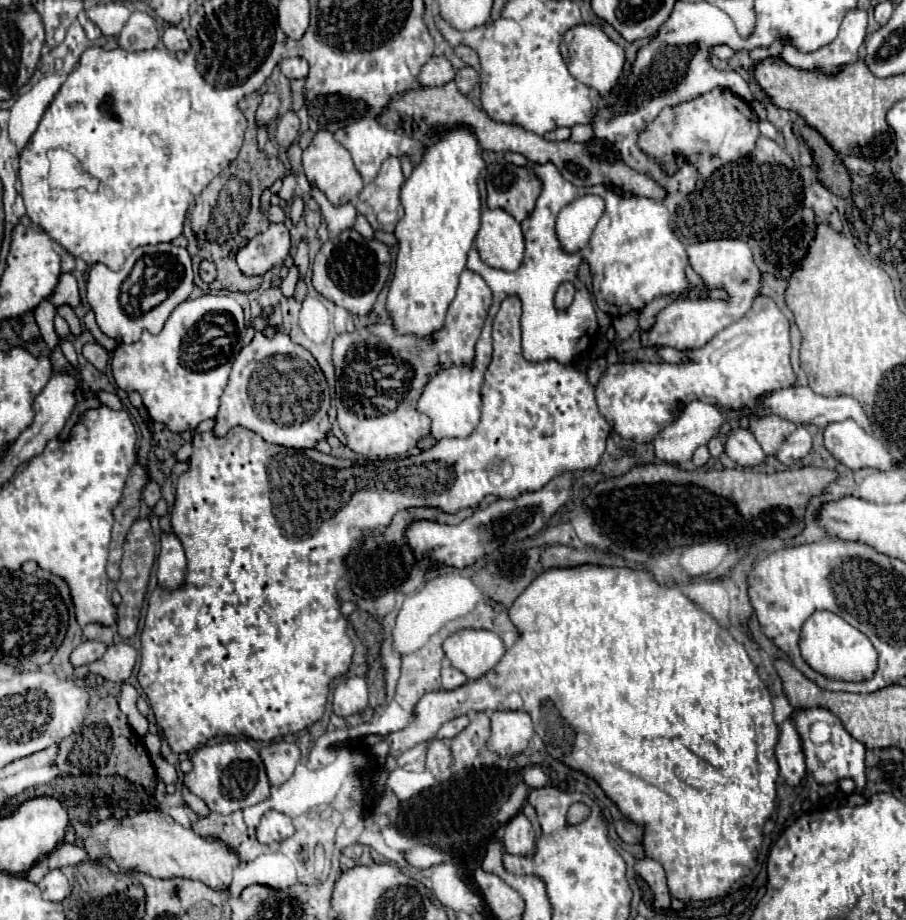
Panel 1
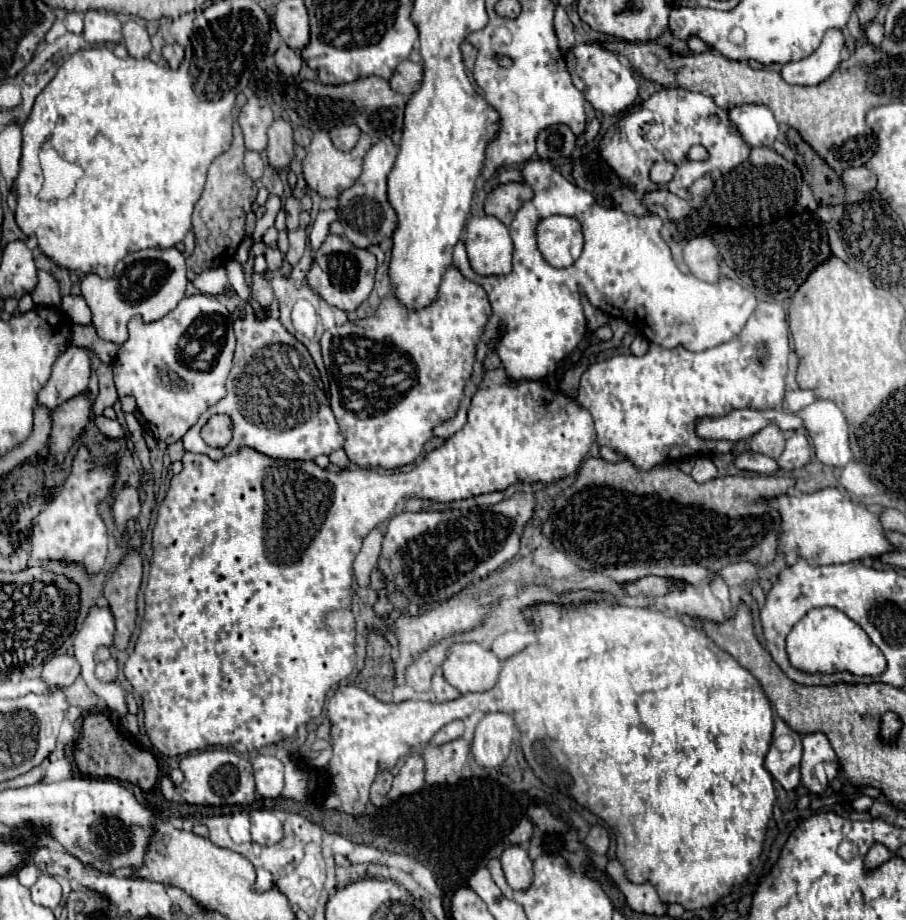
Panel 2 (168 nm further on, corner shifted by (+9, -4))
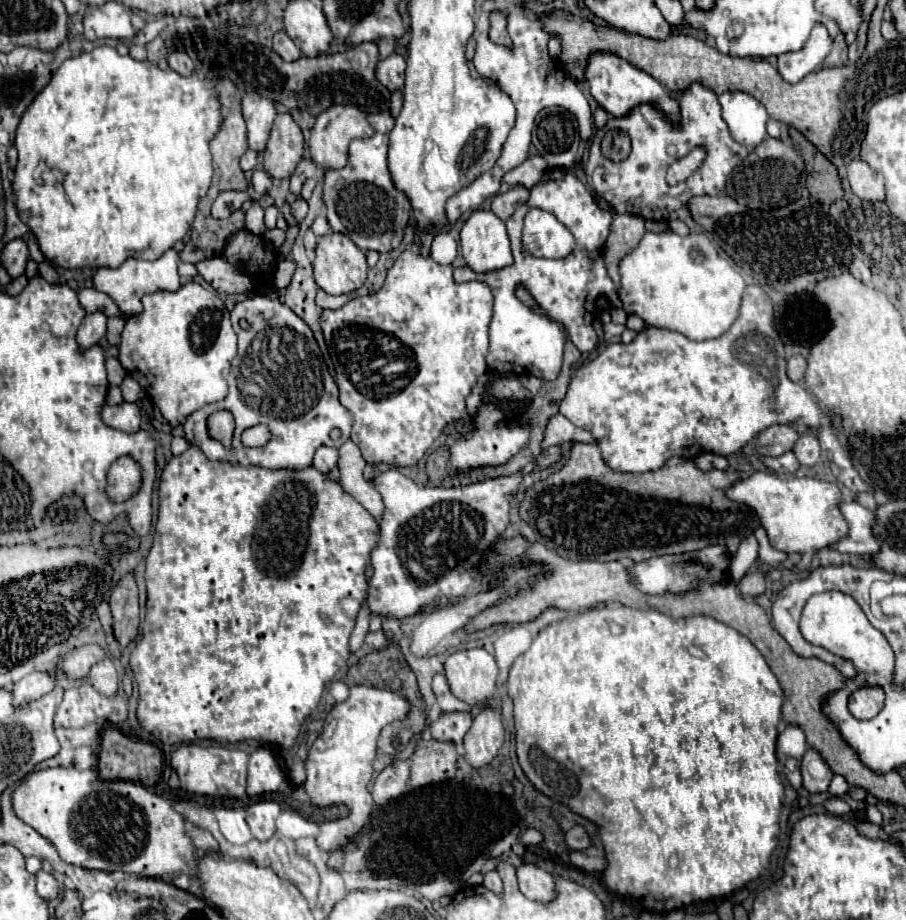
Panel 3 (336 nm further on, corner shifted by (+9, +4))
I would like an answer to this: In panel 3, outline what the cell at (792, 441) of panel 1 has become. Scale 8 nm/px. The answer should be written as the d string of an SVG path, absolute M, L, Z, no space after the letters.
M803 434L799 440L797 440L797 444L795 444L795 448L793 448L793 454L795 454L795 458L803 464L803 466L813 466L813 464L817 464L817 460L819 460L819 440L817 440L817 436L813 436L813 434Z

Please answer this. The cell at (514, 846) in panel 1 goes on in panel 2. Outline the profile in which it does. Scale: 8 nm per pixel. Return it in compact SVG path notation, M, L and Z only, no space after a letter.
M517 844L505 846L505 850L501 854L501 866L503 866L505 878L511 888L523 890L523 888L527 888L527 884L531 884L533 862L529 860L529 854L521 846L517 846Z

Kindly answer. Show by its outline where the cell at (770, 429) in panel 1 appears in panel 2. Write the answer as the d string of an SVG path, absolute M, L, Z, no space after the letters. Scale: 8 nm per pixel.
M767 426L751 438L751 450L765 454L769 458L779 458L783 452L783 440L785 440L785 436L779 428Z

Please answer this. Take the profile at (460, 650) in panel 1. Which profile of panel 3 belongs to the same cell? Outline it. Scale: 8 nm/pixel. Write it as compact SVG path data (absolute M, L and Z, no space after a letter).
M471 648L447 658L445 676L455 698L469 706L481 706L497 692L499 668L485 648Z

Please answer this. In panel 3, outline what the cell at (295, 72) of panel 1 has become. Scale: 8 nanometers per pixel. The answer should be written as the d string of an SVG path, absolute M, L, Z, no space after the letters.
M279 30L273 36L273 50L279 52L279 56L283 56L283 60L297 60L301 56L301 50L293 44L293 40L283 30Z

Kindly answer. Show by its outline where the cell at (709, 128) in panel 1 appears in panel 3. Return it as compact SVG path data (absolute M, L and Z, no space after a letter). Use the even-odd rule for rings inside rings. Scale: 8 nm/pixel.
M693 84L691 88L687 88L687 92L683 92L679 104L681 104L679 124L671 124L653 106L643 104L637 106L637 110L627 118L611 118L605 128L597 130L591 142L585 174L589 186L593 186L597 196L605 198L615 208L617 214L641 216L645 220L665 220L671 212L687 206L689 200L695 196L719 196L725 190L725 182L731 170L747 158L749 150L731 138L727 124L721 118L721 106L715 92L703 88L701 84ZM609 128L625 130L631 138L633 150L629 158L625 158L623 162L611 162L601 154L601 138ZM699 146L705 148L707 152L701 166L683 184L669 186L665 182L667 168L675 160L687 156L693 148Z

